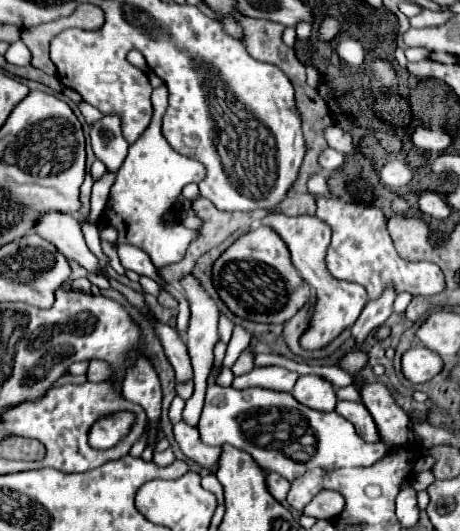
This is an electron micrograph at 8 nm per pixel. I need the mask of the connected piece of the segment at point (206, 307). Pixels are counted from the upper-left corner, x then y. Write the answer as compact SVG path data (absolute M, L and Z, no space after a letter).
M183 275L179 279L187 299L189 299L189 305L191 305L191 325L187 327L187 333L185 333L185 343L187 343L187 353L191 357L191 367L193 367L193 381L195 381L195 393L193 397L187 401L185 405L185 411L183 411L183 421L189 421L189 423L197 423L199 421L199 415L201 415L201 409L203 409L203 399L205 399L205 387L207 387L207 371L211 369L211 363L213 363L213 345L217 343L219 335L217 335L217 319L219 319L219 309L217 309L217 303L211 295L207 295L207 291L203 289L201 281L195 277L195 275Z

